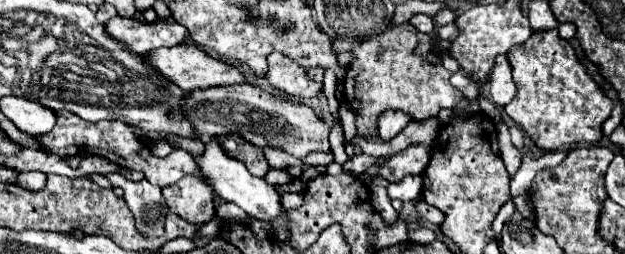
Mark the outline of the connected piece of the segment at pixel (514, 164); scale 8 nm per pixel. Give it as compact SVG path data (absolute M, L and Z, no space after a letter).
M505 122L497 124L497 134L499 134L499 154L501 154L503 162L505 162L505 168L507 168L509 176L515 176L517 170L521 168L523 152L513 146L511 136L509 136L509 128L507 128Z

